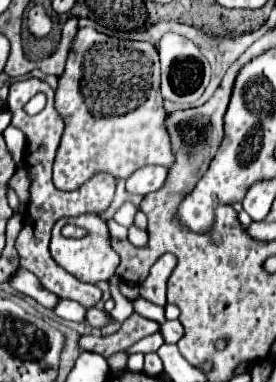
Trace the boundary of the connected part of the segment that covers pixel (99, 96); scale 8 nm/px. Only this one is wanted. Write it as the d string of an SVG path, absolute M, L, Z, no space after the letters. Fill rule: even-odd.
M89 27L89 35L81 35L81 41L73 41L71 45L65 73L59 77L59 87L55 91L55 107L65 119L65 133L53 163L53 183L57 189L73 191L97 171L127 179L139 167L169 167L173 161L169 135L163 127L165 109L159 93L159 55L151 43L121 41Z

